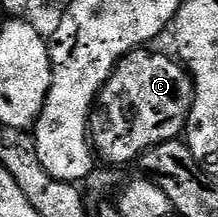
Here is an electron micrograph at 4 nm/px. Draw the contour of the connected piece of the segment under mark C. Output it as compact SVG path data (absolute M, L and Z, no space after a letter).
M144 46L127 53L112 70L105 86L99 89L89 121L89 139L96 157L100 161L108 160L108 165L138 161L139 155L147 148L184 135L193 95L191 77L178 59L170 60L165 53L150 52L151 50L150 47Z

